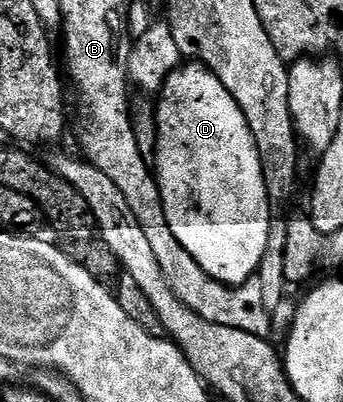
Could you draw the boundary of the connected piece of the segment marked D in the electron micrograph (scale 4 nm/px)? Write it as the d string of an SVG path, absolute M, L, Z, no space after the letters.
M187 62L169 74L169 78L163 84L162 92L157 96L157 107L155 108L155 121L159 131L159 141L153 161L153 171L159 181L161 198L163 199L163 209L165 218L169 222L169 230L173 230L173 238L181 242L181 246L186 252L196 260L204 270L215 280L220 280L228 286L238 286L247 283L259 271L259 263L265 254L265 246L269 242L269 226L271 225L271 207L269 198L265 190L265 178L263 177L263 163L257 150L257 142L249 130L249 122L245 122L245 114L241 114L241 106L221 86L221 78L217 78L203 64L198 62Z

